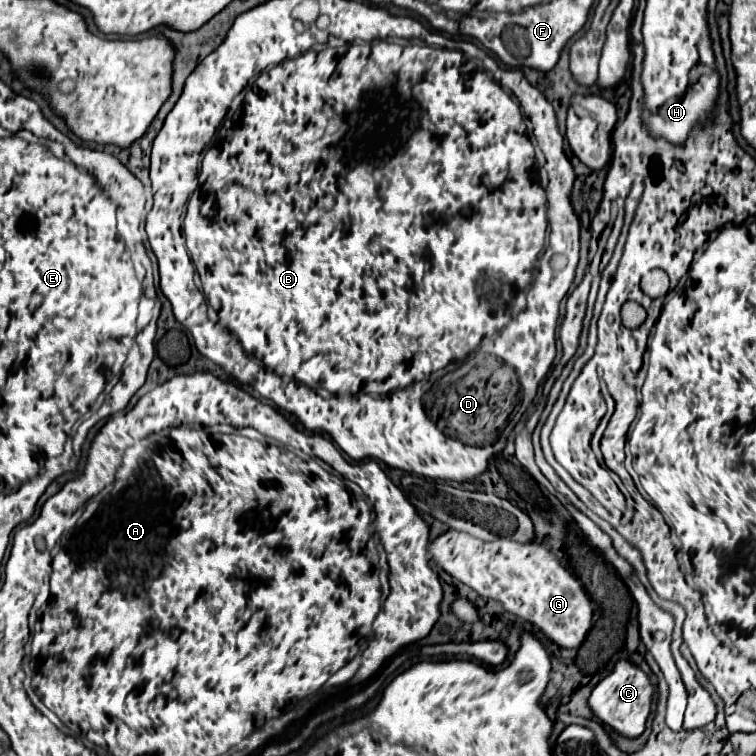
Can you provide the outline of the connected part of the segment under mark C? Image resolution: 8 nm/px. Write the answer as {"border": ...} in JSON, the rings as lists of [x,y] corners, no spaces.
{"border":[[[619,660],[613,672],[593,688],[589,696],[589,706],[601,722],[609,724],[627,738],[637,738],[639,734],[643,734],[645,722],[651,714],[651,698],[653,698],[653,686],[647,674],[641,668],[633,666],[631,662]]]}

